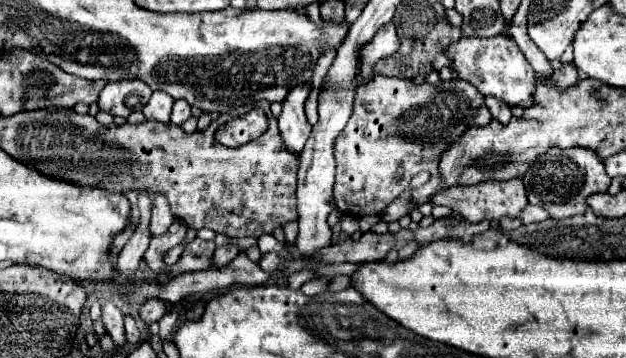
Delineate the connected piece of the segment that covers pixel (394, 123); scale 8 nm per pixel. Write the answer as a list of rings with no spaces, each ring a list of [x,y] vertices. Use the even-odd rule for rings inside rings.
[[[375,75],[369,85],[359,85],[355,93],[355,105],[353,105],[353,115],[347,121],[345,129],[335,141],[335,161],[337,161],[337,177],[335,177],[335,189],[333,189],[333,199],[335,207],[347,215],[347,217],[365,217],[365,215],[379,215],[385,211],[385,207],[397,199],[405,187],[409,187],[409,181],[419,173],[419,171],[429,171],[429,181],[413,191],[413,201],[417,205],[427,203],[429,195],[435,195],[437,191],[445,189],[441,185],[441,177],[437,173],[437,157],[441,155],[441,149],[449,145],[449,141],[457,139],[465,129],[477,125],[489,125],[491,113],[485,107],[485,97],[467,81],[453,79],[453,81],[441,81],[435,85],[429,83],[413,83],[405,81],[399,77],[383,77]],[[399,167],[403,169],[403,177],[397,179]]]

